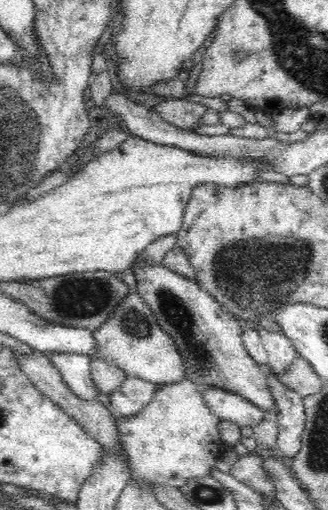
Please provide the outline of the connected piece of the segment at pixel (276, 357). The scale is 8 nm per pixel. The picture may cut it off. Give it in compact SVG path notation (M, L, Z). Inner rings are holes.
M260 326L257 331L267 352L267 366L273 367L273 371L276 373L285 373L297 353L294 345L286 335L267 331Z

